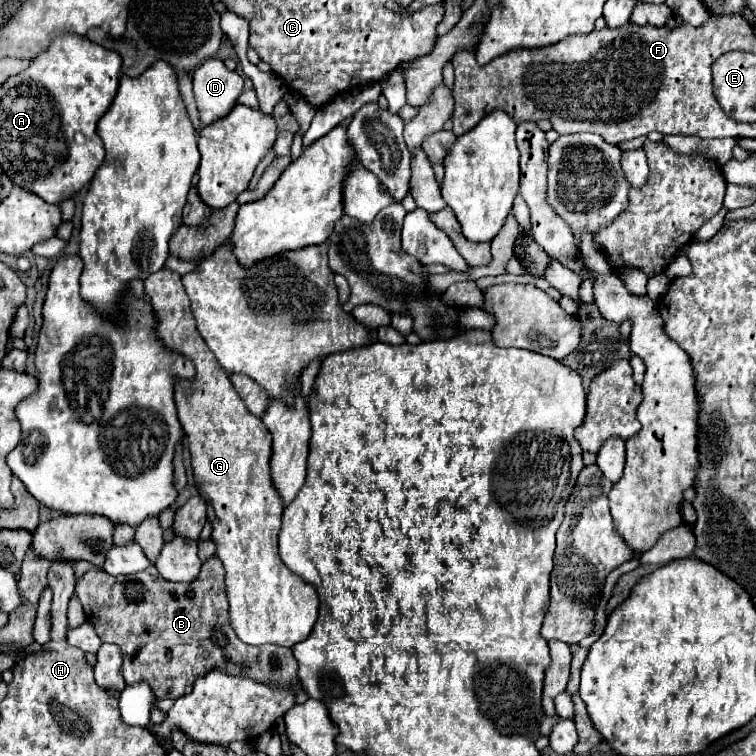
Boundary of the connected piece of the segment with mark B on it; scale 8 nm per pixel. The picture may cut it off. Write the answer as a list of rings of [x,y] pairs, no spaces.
[[[210,558],[202,564],[200,576],[190,584],[176,584],[164,580],[158,570],[146,568],[144,572],[136,572],[132,576],[110,576],[102,568],[90,568],[84,576],[76,582],[76,596],[80,598],[86,618],[92,622],[96,634],[100,634],[102,642],[118,644],[124,652],[124,680],[126,684],[148,682],[156,696],[162,698],[178,698],[184,694],[188,684],[194,684],[200,676],[208,674],[210,668],[220,668],[232,676],[248,676],[260,682],[274,682],[276,686],[284,686],[296,694],[292,682],[300,684],[298,680],[298,662],[294,660],[290,648],[280,648],[272,644],[264,646],[250,646],[244,644],[230,626],[228,618],[228,598],[224,588],[224,568],[218,558]]]

